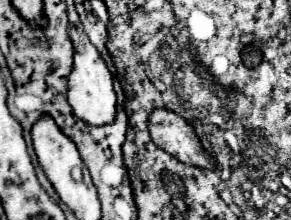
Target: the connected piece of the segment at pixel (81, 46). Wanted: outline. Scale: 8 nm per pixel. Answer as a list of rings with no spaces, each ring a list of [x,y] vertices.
[[[70,37],[74,47],[74,67],[68,75],[68,103],[74,109],[76,117],[84,119],[90,125],[104,125],[114,121],[116,113],[116,93],[112,89],[112,75],[86,37]]]

